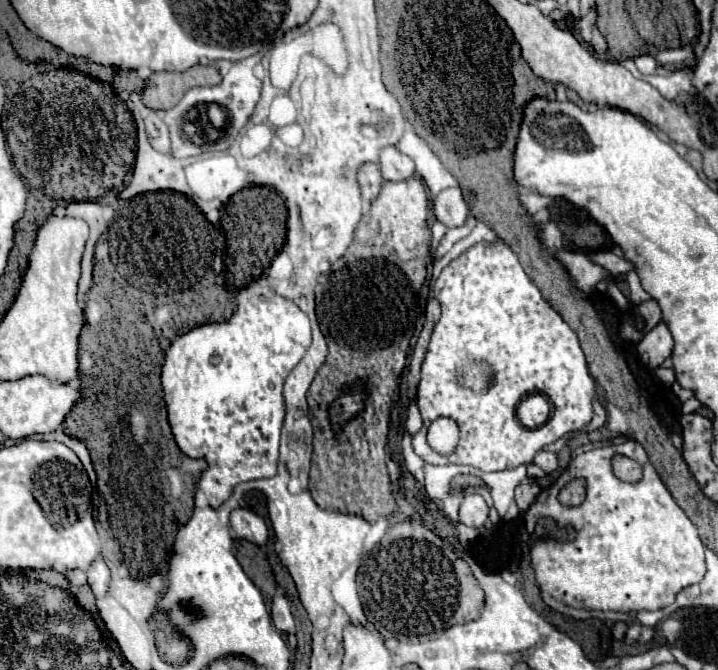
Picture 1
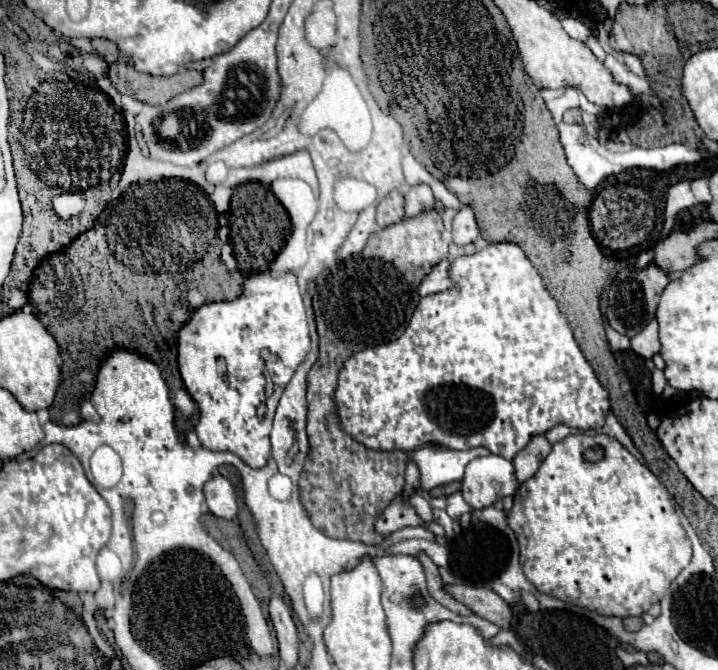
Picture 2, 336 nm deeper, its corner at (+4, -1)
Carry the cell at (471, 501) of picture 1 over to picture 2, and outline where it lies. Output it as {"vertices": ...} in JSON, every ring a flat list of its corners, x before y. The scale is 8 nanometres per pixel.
{"vertices":[[489,454,469,462,461,492,473,510,483,510,505,496,513,496,517,488,519,482,515,478,513,462]]}

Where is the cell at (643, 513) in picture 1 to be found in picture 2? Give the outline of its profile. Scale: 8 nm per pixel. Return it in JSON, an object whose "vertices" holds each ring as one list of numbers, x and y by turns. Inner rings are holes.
{"vertices":[[569,434,567,438,563,438,561,442,553,444,549,456,543,460,539,472,529,478,527,482,523,482,519,486,519,490,515,492,513,496,513,510,511,514,507,516,507,522,509,526,513,528,517,540,519,540,519,546,521,546,521,564,523,564,523,572,527,576,527,580,539,590,539,592,545,592,545,594,551,594,563,602,569,602,569,604,577,604,581,608,587,608,591,612,597,612,601,616,619,616,619,618,625,618,625,616,641,616,643,612,647,612,653,604,657,604,663,594,667,592,667,588,671,586,671,582,679,576,679,572,683,568,687,568,687,564,691,562,691,542,681,526,681,520,679,520,679,514,675,510,675,504,673,504,673,498,671,494,667,492,667,488,659,482,659,478,645,466,641,464,631,452,627,452,615,438,611,436,605,436,605,434,595,434,595,436,587,436,587,434],[589,446,603,446,605,448,605,456,601,462,587,462,583,460,583,450,589,448]]}

